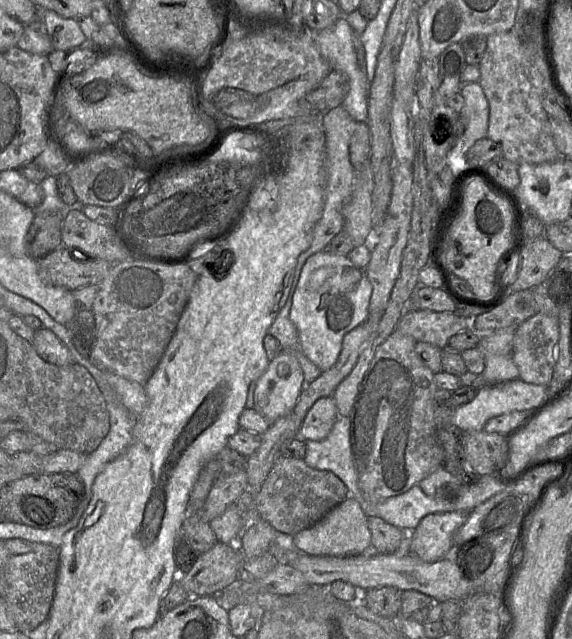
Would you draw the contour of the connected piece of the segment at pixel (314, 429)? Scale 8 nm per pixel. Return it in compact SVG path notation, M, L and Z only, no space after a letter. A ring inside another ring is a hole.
M333 395L318 399L308 411L296 435L301 441L320 441L327 437L339 417Z

